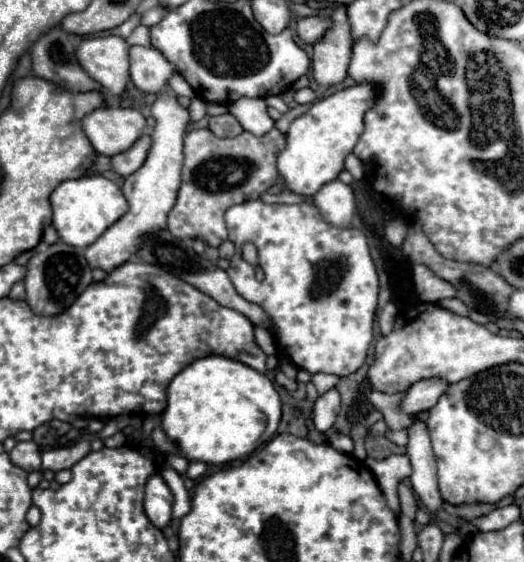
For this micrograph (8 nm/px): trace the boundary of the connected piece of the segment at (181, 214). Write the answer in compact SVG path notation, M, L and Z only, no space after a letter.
M209 128L189 130L185 134L185 162L179 198L167 220L169 232L179 240L201 238L209 246L221 246L227 240L223 222L225 210L247 200L257 200L279 180L277 156L283 148L285 134L281 134L277 128L261 138L249 132L235 138L217 138L213 132L209 132Z

